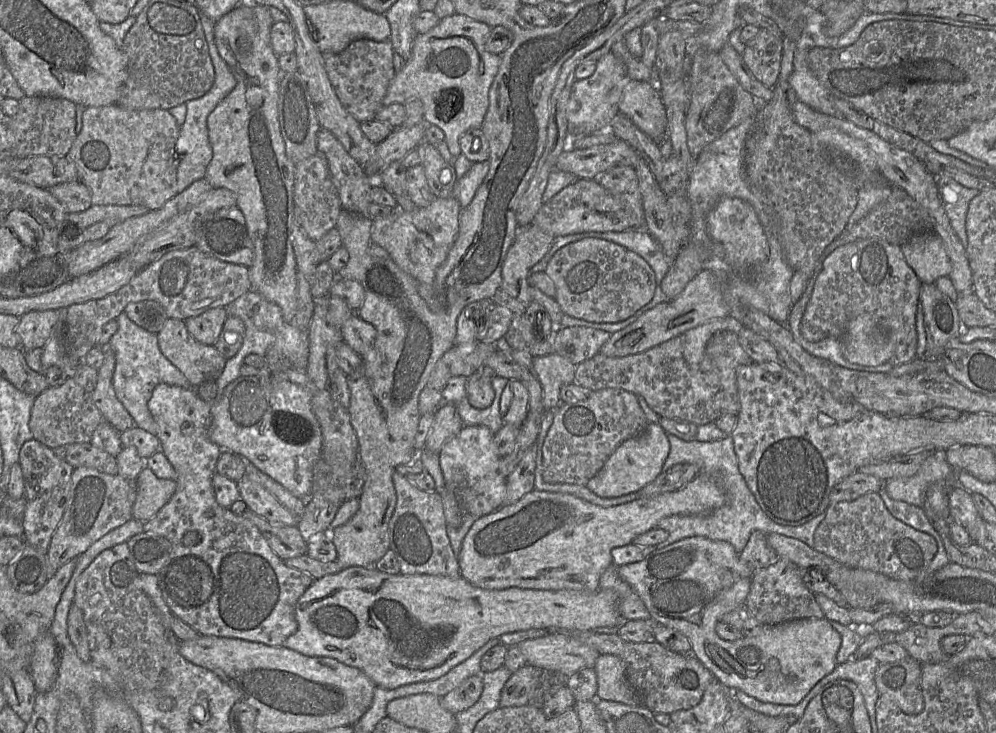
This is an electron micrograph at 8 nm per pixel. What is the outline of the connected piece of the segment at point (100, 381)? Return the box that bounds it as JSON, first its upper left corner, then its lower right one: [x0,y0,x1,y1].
[90,347,134,433]

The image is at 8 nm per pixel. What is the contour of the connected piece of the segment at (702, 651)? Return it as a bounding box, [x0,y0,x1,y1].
[618,536,841,705]

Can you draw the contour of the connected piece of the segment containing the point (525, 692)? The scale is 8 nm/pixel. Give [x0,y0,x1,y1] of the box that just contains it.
[499,664,542,707]

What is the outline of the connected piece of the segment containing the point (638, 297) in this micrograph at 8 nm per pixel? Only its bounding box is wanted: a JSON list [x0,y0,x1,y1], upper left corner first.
[544,238,656,323]

